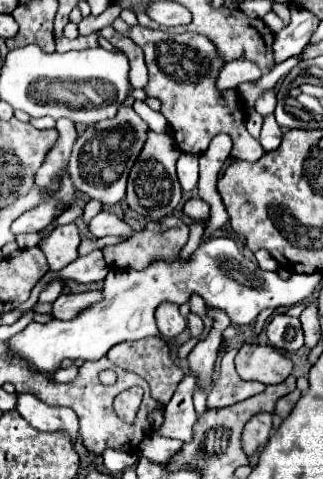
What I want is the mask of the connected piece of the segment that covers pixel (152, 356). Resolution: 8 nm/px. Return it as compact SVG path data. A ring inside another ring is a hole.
M153 336L153 338L141 338L137 342L123 342L123 344L117 344L109 350L107 358L115 364L115 366L121 366L123 370L129 370L129 372L135 372L139 376L143 376L149 386L151 386L151 396L159 402L159 410L155 410L149 418L151 418L151 428L153 432L163 424L163 408L167 406L167 402L171 400L177 384L183 380L183 370L179 366L175 366L175 362L171 360L171 354L169 354L169 346L163 338L159 336Z

